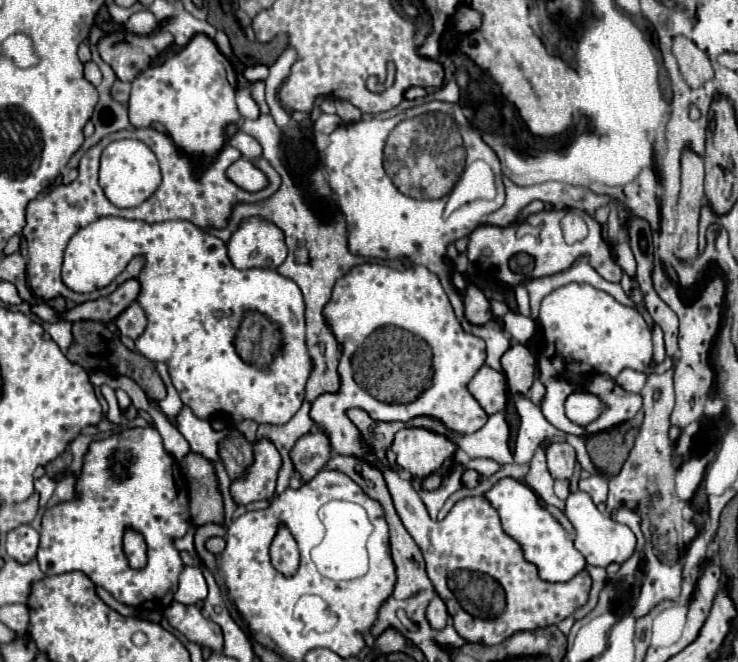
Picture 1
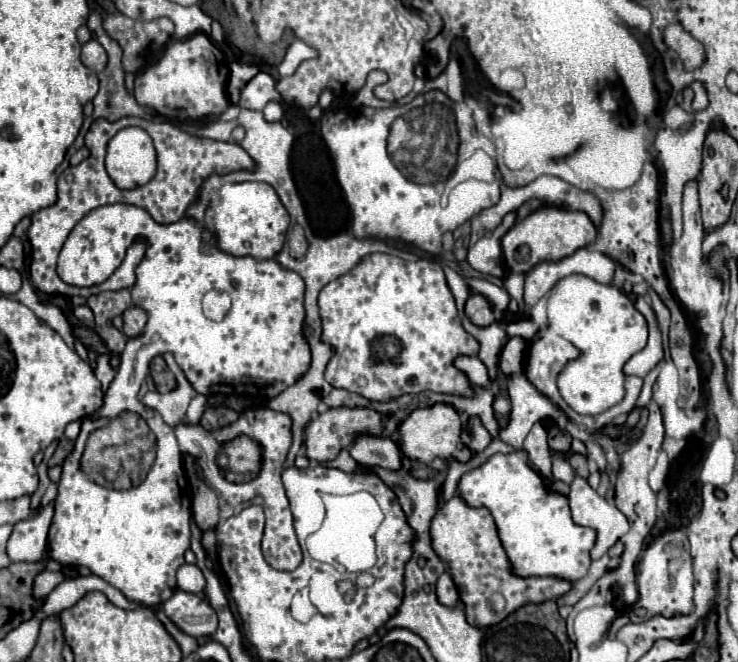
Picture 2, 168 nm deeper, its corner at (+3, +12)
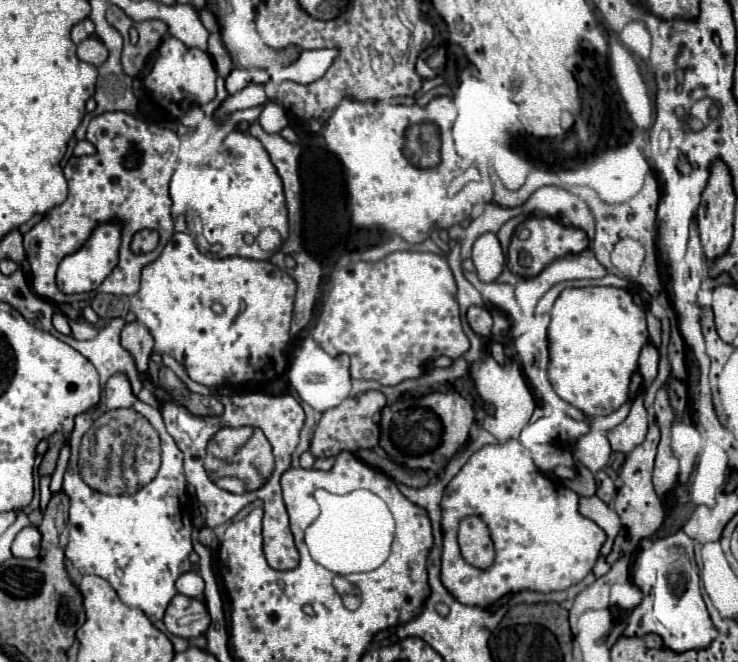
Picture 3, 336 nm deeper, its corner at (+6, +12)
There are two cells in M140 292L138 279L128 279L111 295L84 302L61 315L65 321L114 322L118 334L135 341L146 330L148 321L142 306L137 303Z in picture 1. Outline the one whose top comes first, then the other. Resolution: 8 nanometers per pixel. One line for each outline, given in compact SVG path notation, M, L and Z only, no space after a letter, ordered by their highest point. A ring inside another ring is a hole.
M128 279L111 295L96 300L84 302L61 315L65 321L74 323L78 321L97 321L102 323L113 322L118 315L137 302L140 292L138 279Z
M133 302L129 308L126 308L122 315L118 315L113 321L117 326L118 334L128 336L135 341L146 330L148 321L146 314L142 310L142 306L137 302Z

